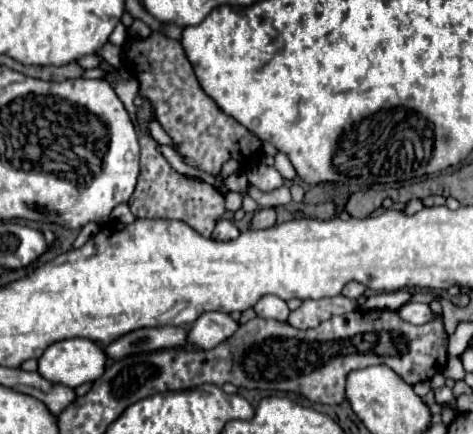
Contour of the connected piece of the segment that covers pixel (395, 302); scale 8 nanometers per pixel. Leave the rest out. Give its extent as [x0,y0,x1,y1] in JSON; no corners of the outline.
[361,291,411,311]

